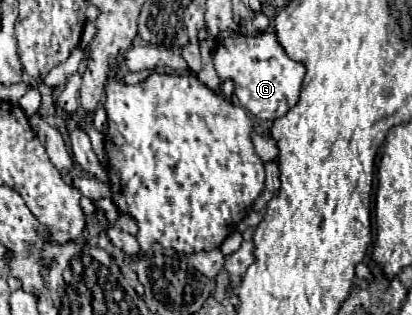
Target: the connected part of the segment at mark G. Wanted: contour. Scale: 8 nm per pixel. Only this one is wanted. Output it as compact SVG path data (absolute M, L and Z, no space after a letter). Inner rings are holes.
M274 33L236 35L220 39L214 51L214 67L220 79L232 79L236 85L236 97L244 109L252 115L274 121L282 117L290 107L298 103L300 85L304 79L304 65L292 61L280 47Z

